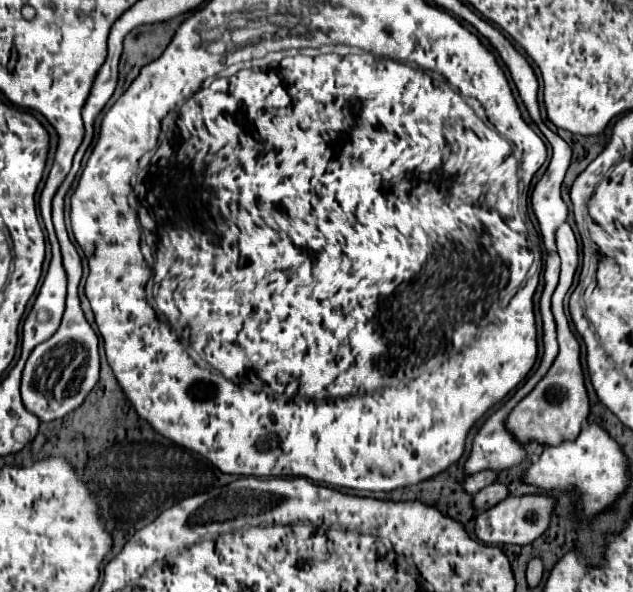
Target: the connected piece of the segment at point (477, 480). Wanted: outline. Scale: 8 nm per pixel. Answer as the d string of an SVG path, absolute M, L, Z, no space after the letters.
M479 471L479 473L473 473L473 475L469 475L469 477L465 479L465 491L469 491L469 493L475 495L475 493L479 493L483 487L495 483L495 479L497 479L497 473L495 473L495 471Z

